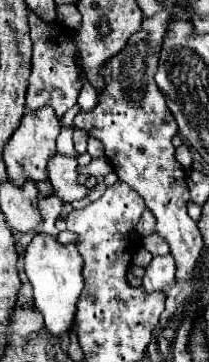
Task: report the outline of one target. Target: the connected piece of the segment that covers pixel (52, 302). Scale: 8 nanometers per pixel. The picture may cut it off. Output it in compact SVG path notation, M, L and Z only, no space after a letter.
M39 233L33 237L29 243L25 255L25 273L33 285L33 297L35 297L35 307L45 319L45 329L61 337L69 333L75 325L75 309L77 301L83 293L85 281L83 281L83 257L79 257L79 251L75 245L61 245L57 239Z

